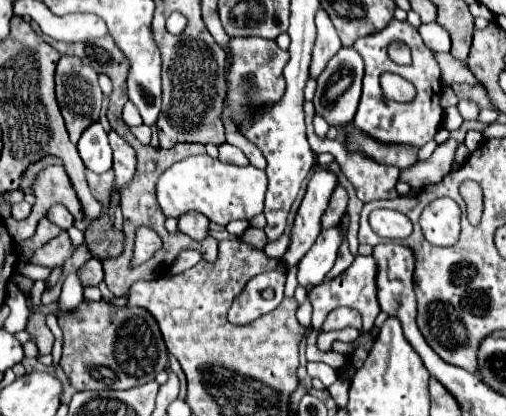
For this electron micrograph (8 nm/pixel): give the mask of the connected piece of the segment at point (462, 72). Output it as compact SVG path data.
M436 53L434 55L440 69L442 69L442 81L446 85L454 85L454 83L466 83L466 85L474 85L474 87L482 87L480 79L474 77L474 73L470 71L470 67L464 61L458 61L454 57L450 57L448 53Z

